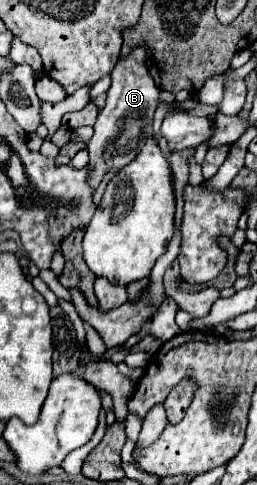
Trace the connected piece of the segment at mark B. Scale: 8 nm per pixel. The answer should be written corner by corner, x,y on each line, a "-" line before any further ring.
135,48
131,52
131,56
121,58
111,72
113,84
107,92
107,104
99,112
97,122
93,126
95,134
87,144
89,166
91,166
89,184
93,188
99,186
101,178
105,176
105,172
109,168
123,168
125,164
135,160
135,156
139,154
139,148
143,148
147,138
153,136
151,126
153,126
153,112
155,112
157,104
173,100
173,96
165,94
163,90
159,90
155,86
153,78
147,72
145,56
147,56
147,48

